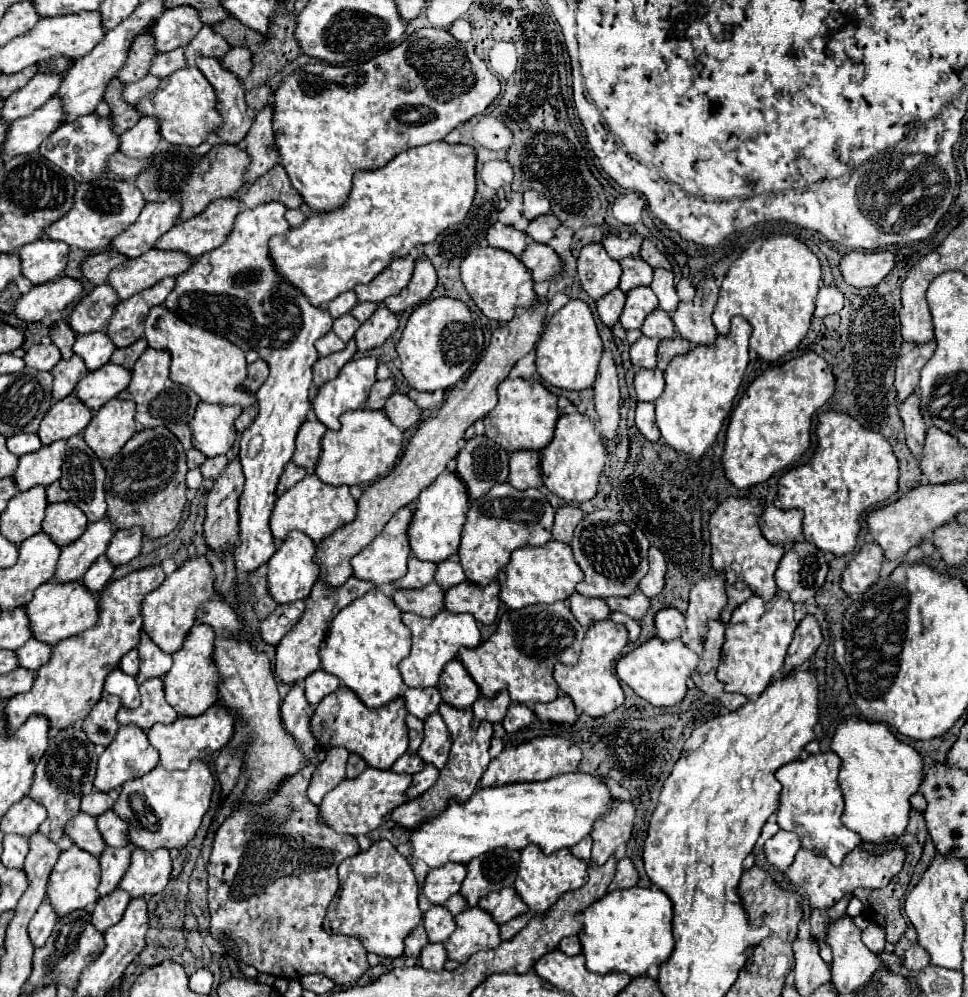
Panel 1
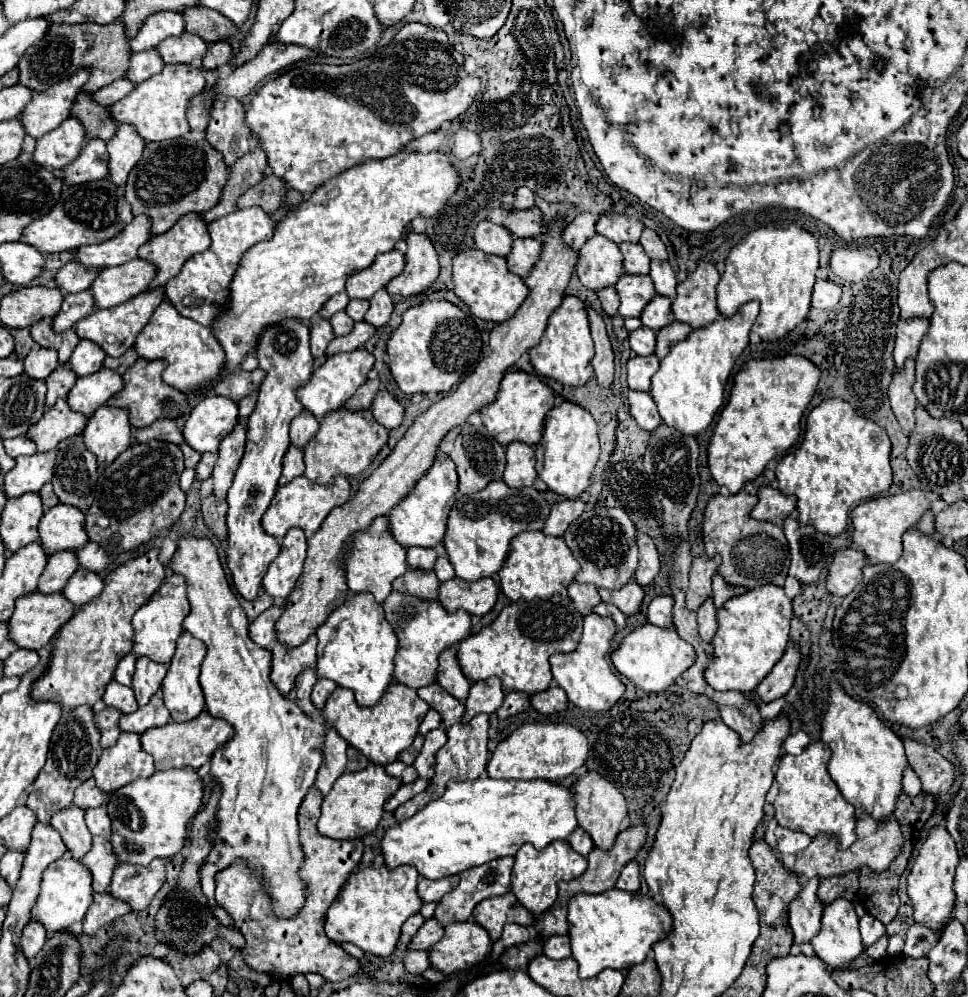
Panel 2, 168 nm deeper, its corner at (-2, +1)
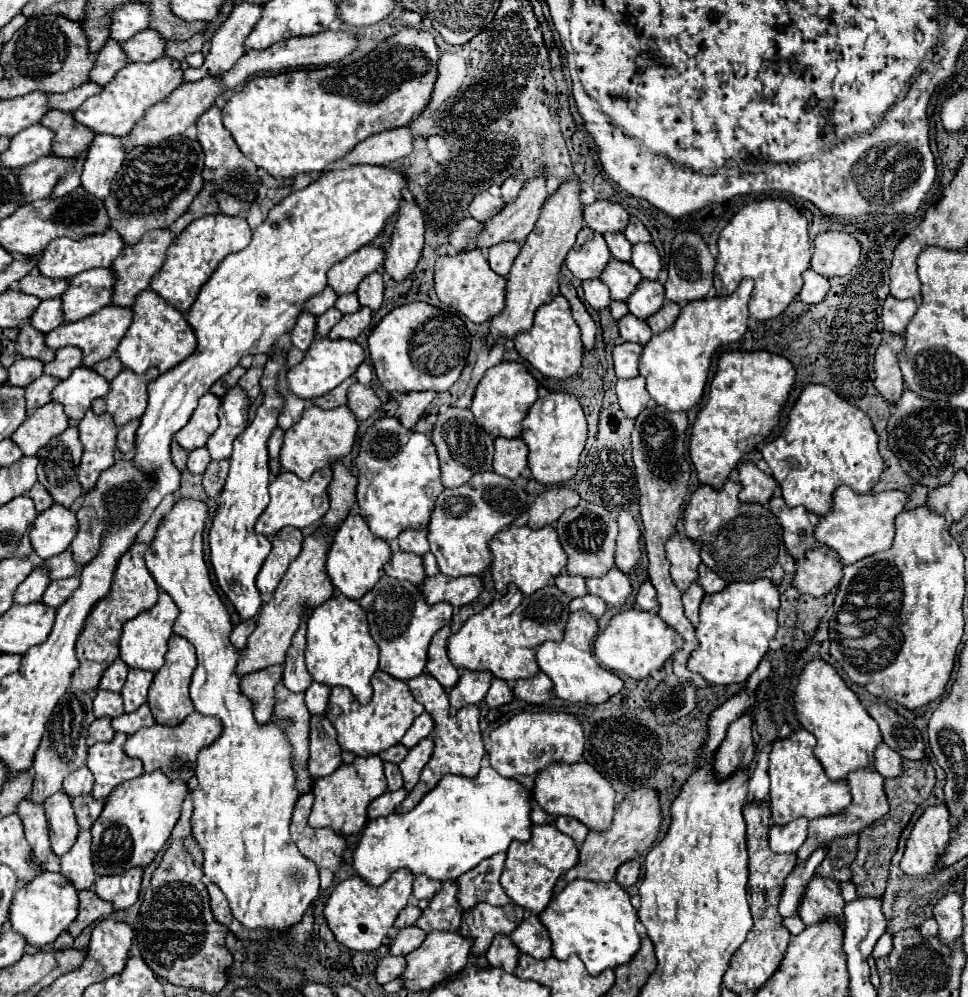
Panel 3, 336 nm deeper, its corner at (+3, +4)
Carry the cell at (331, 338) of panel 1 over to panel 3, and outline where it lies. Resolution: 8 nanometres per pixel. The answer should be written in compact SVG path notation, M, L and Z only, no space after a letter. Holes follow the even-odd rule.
M302 313L292 329L292 345L302 351L308 351L314 339L316 339L316 317L312 313Z

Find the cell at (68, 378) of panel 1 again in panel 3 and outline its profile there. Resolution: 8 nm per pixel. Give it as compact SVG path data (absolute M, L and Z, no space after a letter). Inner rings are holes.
M42 375L36 381L32 381L26 387L26 405L28 405L28 415L34 413L38 407L46 405L48 401L52 401L52 391L54 387L60 383L60 379L50 377L50 375Z

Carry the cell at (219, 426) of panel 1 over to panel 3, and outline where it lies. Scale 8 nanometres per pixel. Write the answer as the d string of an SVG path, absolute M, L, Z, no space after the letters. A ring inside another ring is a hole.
M210 391L204 393L204 397L200 397L200 405L192 413L188 425L184 425L182 431L178 431L174 435L174 439L186 451L194 451L194 449L206 445L208 437L218 427L218 409L220 409L220 403L222 403L220 397L216 397Z

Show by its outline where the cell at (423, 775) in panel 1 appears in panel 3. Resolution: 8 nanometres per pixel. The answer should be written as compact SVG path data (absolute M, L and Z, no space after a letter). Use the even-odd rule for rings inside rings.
M398 789L398 791L388 791L388 793L380 795L380 797L376 797L368 805L368 817L376 819L376 817L382 817L382 815L390 815L394 811L394 807L404 801L406 795L408 795L406 789Z

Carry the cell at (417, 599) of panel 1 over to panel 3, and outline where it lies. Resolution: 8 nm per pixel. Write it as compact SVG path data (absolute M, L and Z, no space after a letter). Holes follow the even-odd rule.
M400 549L392 551L392 559L384 567L386 575L398 579L398 581L410 581L412 585L420 585L426 579L422 557L418 555L406 555Z

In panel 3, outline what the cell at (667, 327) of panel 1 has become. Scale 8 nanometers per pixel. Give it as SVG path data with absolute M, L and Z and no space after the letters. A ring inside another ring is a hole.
M642 281L640 289L628 299L628 309L634 317L646 321L664 307L664 287L660 281Z

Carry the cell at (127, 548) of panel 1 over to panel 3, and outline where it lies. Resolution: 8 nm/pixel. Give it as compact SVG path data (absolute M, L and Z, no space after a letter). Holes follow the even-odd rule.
M66 549L64 553L50 557L48 561L44 561L42 565L46 565L50 569L50 577L52 579L64 579L64 577L72 577L78 575L82 571L82 565L78 565L74 561L74 555L70 549Z

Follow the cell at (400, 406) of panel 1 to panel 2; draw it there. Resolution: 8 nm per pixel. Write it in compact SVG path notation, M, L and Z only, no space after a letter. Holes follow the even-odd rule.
M379 390L369 412L373 414L373 418L383 424L385 428L397 428L403 420L403 406L387 392L387 390Z

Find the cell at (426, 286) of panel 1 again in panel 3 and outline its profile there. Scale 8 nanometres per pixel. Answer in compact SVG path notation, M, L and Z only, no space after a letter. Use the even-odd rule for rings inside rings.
M402 201L398 209L398 221L394 227L394 233L390 237L390 245L386 247L388 261L384 261L384 271L394 281L406 281L424 249L424 219L416 203Z

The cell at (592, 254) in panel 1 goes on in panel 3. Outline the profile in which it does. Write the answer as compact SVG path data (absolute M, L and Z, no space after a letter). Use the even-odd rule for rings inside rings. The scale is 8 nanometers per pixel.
M586 227L578 233L576 245L572 247L572 251L566 257L566 267L572 271L574 277L578 277L582 281L598 279L610 259L612 259L612 255L610 255L610 249L608 249L604 237Z

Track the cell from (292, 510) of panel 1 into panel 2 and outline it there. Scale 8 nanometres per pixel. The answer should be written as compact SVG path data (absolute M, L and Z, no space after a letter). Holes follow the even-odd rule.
M299 476L295 480L291 480L289 484L283 484L277 488L277 494L271 502L271 506L267 508L261 524L263 524L263 530L271 536L275 536L277 540L281 540L285 536L285 532L289 528L301 528L307 536L311 536L313 532L319 530L319 526L323 524L323 520L327 518L327 514L335 508L335 506L341 506L349 500L349 480L345 476L335 476L333 478L333 484L315 484L315 482L309 482L305 476Z

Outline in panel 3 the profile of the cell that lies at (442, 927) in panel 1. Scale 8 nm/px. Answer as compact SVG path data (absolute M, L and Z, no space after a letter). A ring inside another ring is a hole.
M416 925L400 929L394 943L390 945L390 953L392 955L408 955L410 951L414 951L418 945L422 945L426 939L426 933L422 929L418 929Z

